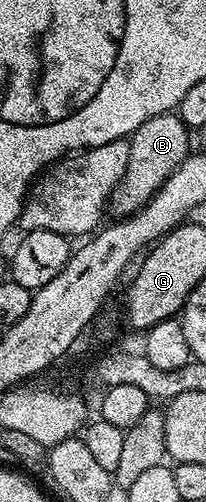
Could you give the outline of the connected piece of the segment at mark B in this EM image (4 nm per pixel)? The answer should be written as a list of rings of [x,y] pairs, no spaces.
[[[168,113],[143,122],[129,137],[130,155],[124,177],[114,188],[109,209],[117,217],[126,217],[139,211],[151,200],[161,185],[176,171],[190,154],[190,128],[184,125],[178,114]]]

